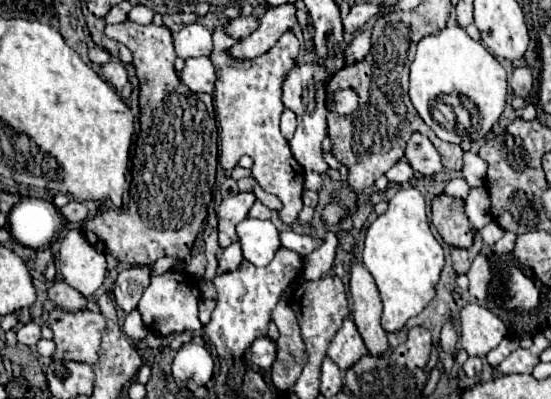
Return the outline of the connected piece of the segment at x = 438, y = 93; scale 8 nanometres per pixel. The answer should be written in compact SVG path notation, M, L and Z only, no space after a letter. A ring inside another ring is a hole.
M449 24L443 30L439 30L437 34L425 36L423 40L419 40L417 44L417 54L415 60L411 62L411 80L409 80L409 96L411 102L415 106L415 110L419 112L419 116L423 118L423 122L443 140L443 104L473 104L479 112L477 124L475 124L475 132L477 138L483 138L491 126L499 120L501 112L505 110L505 100L507 100L507 74L503 70L503 66L497 62L497 58L493 54L489 54L481 42L475 42L473 38L467 36L467 32L459 26L459 24Z

